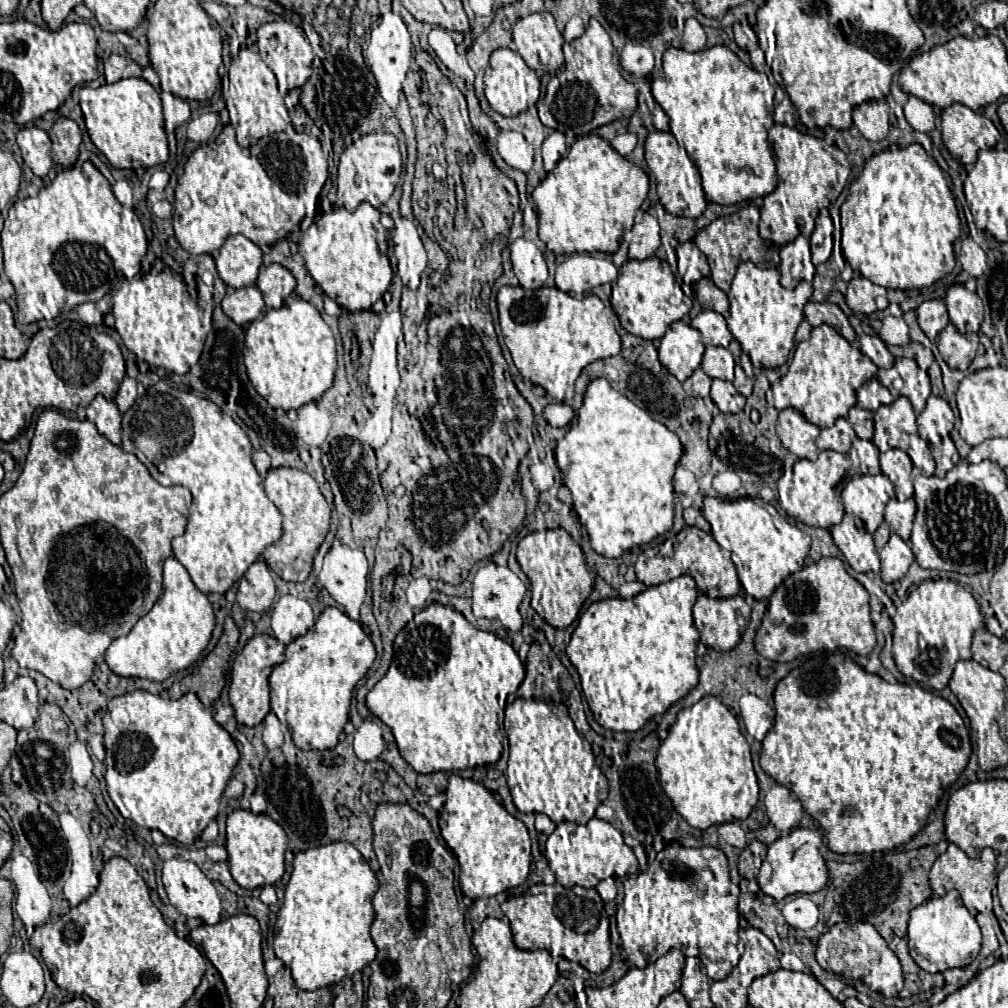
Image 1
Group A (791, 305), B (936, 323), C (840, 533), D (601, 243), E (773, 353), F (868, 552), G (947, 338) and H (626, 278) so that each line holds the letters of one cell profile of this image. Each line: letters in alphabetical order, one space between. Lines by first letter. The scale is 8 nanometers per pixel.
A E
B
C F
D
G
H

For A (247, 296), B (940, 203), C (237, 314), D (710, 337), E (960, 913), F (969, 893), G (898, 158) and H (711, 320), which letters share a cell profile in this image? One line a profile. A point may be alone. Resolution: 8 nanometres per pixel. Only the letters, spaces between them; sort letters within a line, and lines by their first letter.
A C
B G
D H
E
F

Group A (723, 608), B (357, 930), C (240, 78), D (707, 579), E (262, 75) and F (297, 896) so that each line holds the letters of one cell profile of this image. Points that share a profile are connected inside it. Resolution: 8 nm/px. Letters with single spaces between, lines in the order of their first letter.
A
B F
C E
D

